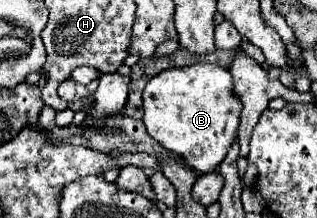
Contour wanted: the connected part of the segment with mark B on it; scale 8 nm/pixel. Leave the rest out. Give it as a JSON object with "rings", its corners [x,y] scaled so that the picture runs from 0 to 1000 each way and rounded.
{"rings":[[[666,289],[539,307],[495,335],[451,408],[451,564],[464,610],[521,683],[565,702],[590,757],[653,794],[678,784],[722,693],[754,583],[760,454],[741,436],[729,335]]]}

